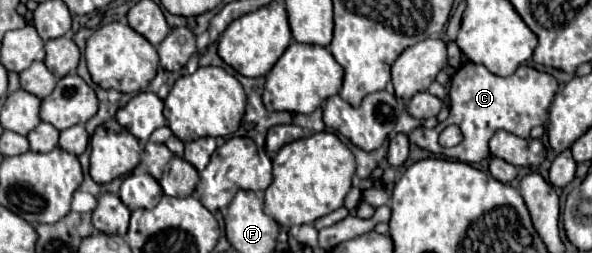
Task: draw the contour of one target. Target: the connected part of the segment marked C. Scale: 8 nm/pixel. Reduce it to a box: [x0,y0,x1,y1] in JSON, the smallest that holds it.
[409,63,559,165]

